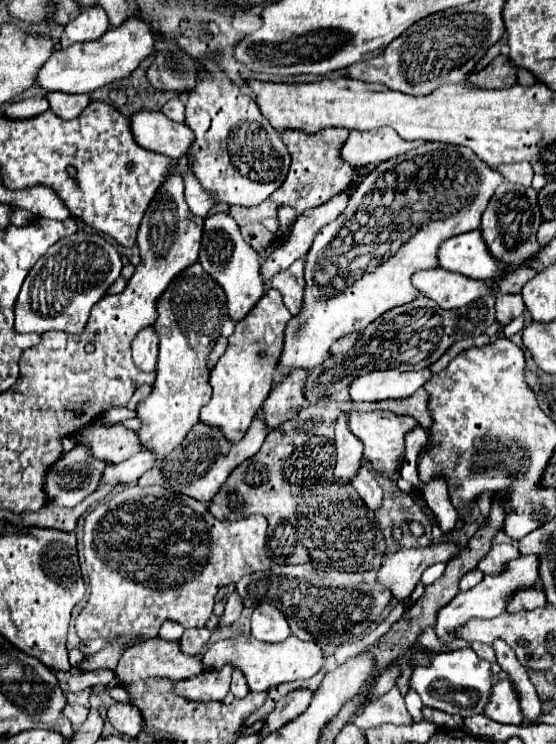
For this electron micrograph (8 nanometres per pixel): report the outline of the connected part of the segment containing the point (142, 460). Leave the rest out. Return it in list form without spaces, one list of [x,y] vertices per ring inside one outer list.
[[[143,449],[141,453],[133,455],[131,459],[123,461],[123,463],[117,463],[113,467],[107,467],[105,469],[105,475],[103,475],[103,483],[135,483],[147,469],[151,469],[155,465],[155,457],[153,453],[147,449]]]

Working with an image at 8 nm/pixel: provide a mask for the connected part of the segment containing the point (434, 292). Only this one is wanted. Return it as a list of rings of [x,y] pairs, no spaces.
[[[441,267],[413,273],[413,285],[425,297],[433,299],[441,309],[457,309],[473,299],[489,295],[489,285],[485,281],[469,279]]]

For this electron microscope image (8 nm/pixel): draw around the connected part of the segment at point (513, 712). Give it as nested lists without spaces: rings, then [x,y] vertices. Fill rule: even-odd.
[[[501,679],[493,687],[493,699],[489,707],[485,707],[485,715],[489,715],[497,723],[523,723],[519,695],[511,683],[511,679]]]

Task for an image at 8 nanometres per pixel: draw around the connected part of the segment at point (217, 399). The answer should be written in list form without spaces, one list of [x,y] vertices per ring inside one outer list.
[[[269,289],[257,305],[235,323],[233,335],[227,337],[227,349],[211,371],[211,401],[201,409],[201,421],[219,427],[235,443],[249,429],[253,415],[261,409],[273,387],[273,373],[283,351],[283,333],[293,315],[283,305],[281,293]]]

